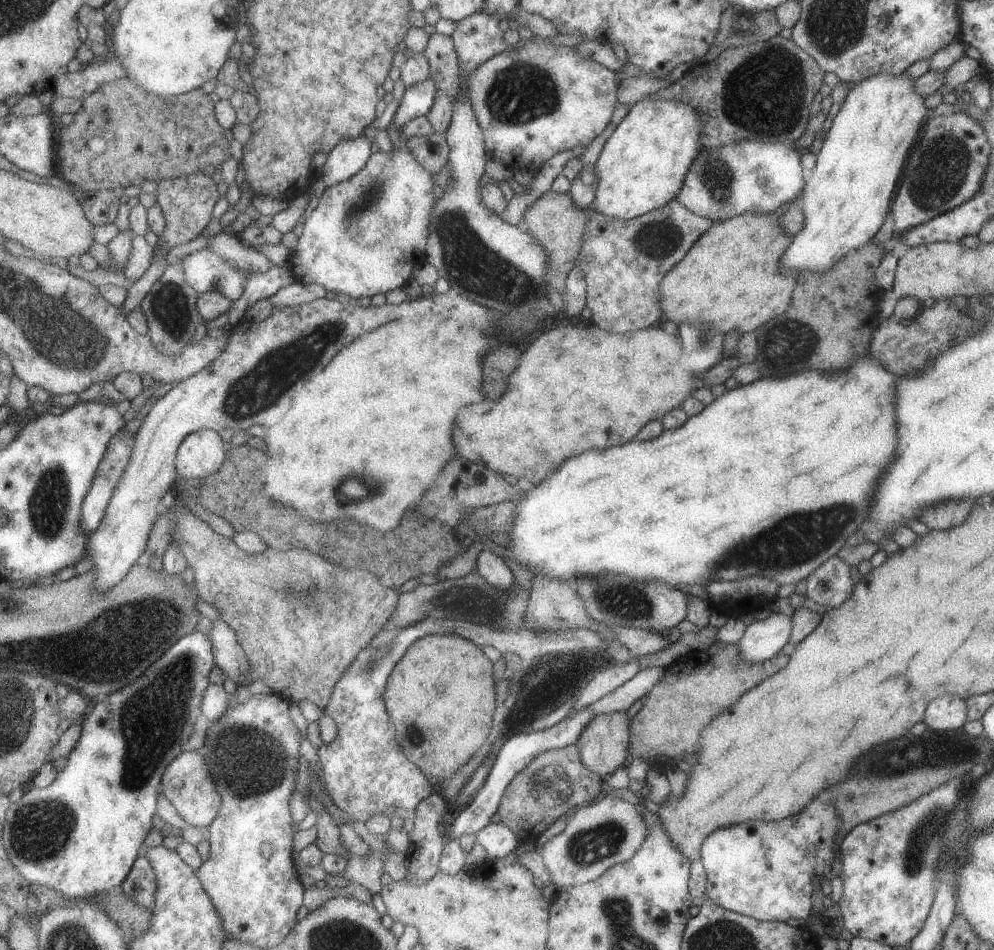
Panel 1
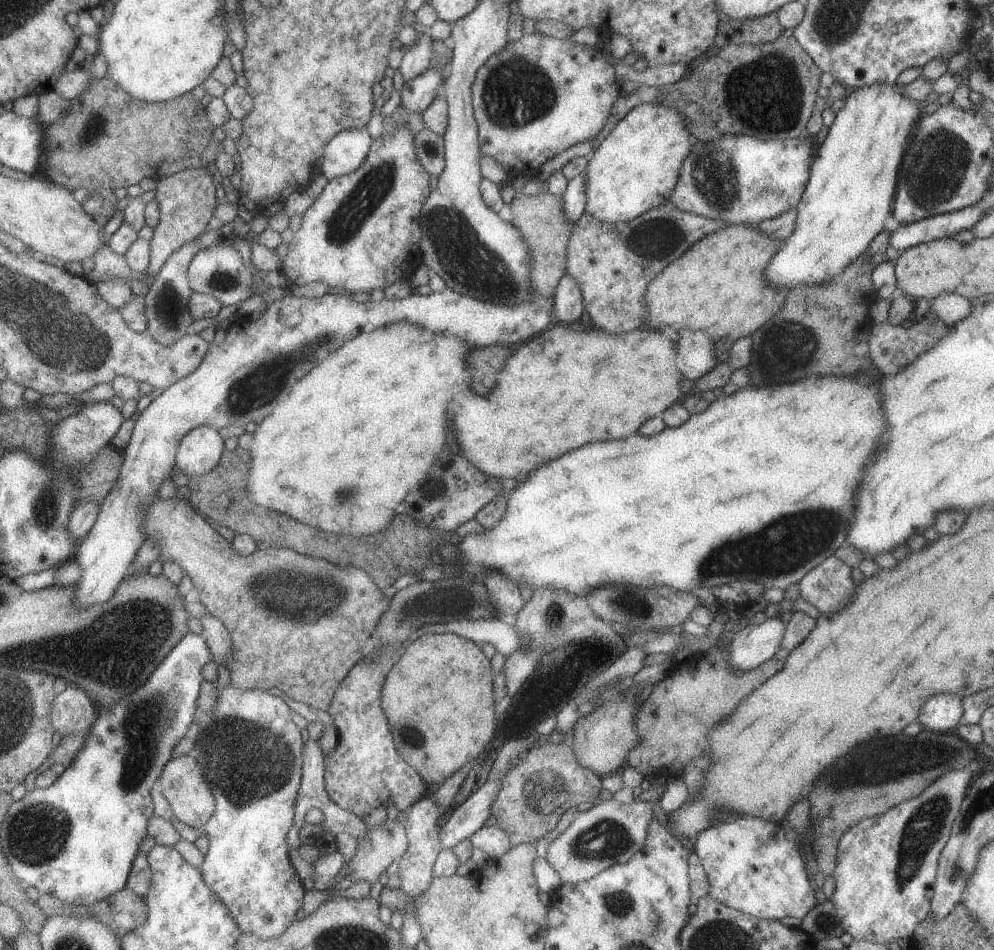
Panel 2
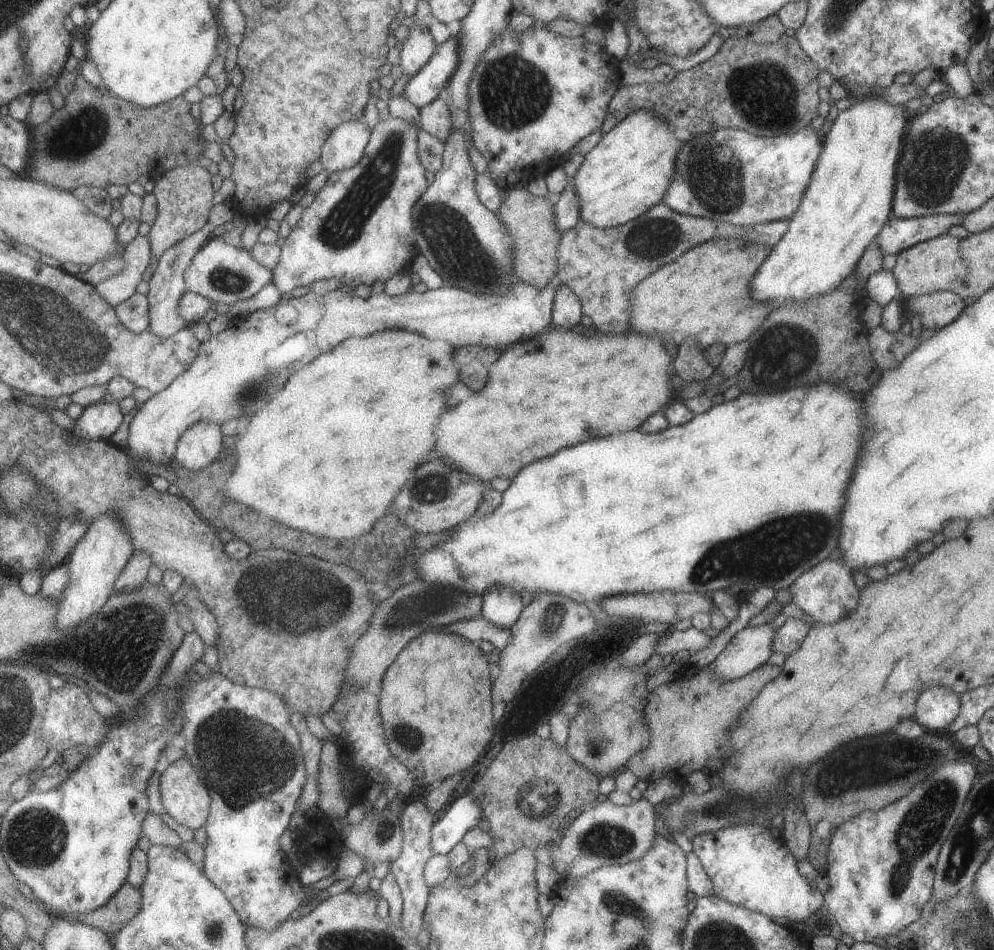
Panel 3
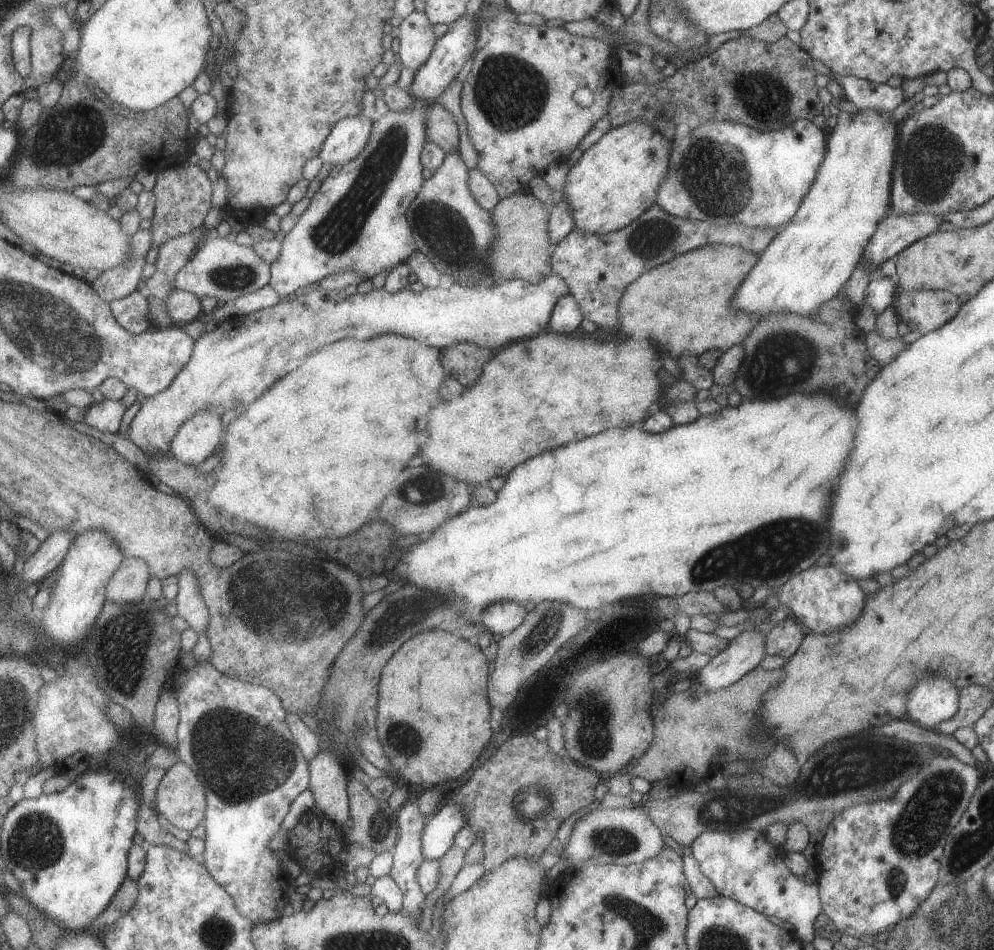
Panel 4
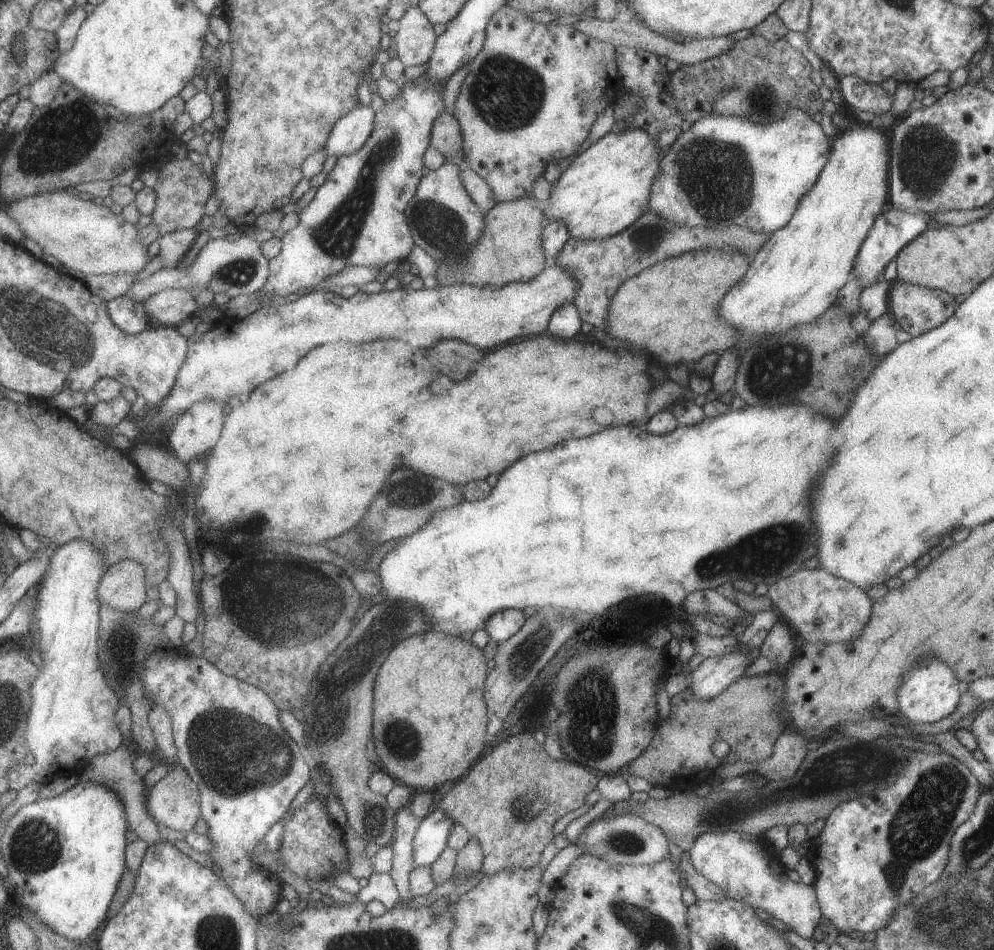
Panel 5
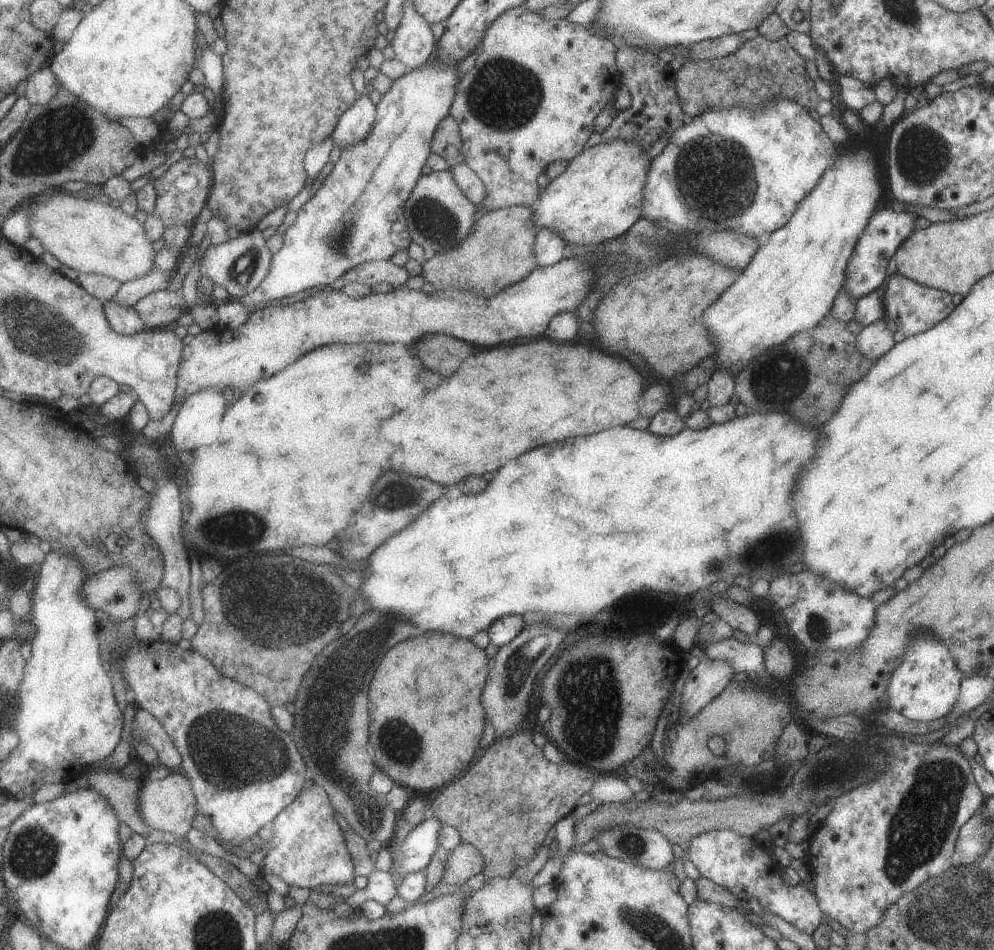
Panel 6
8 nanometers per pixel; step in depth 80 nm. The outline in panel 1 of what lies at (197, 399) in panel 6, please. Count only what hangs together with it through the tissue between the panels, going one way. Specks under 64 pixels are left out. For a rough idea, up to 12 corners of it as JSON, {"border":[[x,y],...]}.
{"border":[[219,432],[190,434],[178,450],[183,478],[209,480],[228,458]]}

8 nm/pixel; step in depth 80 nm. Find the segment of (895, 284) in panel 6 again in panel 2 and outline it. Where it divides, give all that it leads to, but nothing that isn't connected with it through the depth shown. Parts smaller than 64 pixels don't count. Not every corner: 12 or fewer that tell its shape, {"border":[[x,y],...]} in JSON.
{"border":[[940,294],[927,301],[928,311],[949,326],[974,310],[968,298]]}

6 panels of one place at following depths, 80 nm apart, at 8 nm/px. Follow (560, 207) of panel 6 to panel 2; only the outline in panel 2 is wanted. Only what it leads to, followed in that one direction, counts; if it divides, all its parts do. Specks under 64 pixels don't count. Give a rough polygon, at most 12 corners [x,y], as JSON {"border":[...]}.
{"border":[[639,103],[588,157],[587,211],[665,204],[689,154],[684,114]]}

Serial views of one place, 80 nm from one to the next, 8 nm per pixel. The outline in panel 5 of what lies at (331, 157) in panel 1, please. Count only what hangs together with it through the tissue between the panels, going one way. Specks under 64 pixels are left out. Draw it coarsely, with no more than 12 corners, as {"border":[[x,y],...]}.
{"border":[[359,106],[338,120],[327,156],[352,155],[374,131],[376,114]]}

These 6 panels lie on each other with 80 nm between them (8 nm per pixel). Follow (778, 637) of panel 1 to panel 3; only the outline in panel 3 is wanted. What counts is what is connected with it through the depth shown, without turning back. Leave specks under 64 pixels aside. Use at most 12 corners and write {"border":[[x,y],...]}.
{"border":[[769,620],[739,630],[709,664],[728,681],[765,664]]}

